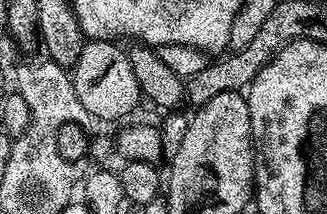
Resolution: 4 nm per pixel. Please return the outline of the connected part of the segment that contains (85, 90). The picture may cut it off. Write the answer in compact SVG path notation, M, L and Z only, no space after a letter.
M85 41L82 56L78 56L76 65L70 73L74 92L82 100L82 108L92 114L93 119L104 122L116 122L127 114L137 113L142 97L138 88L138 79L134 77L134 68L130 68L128 50L123 45L111 42Z

